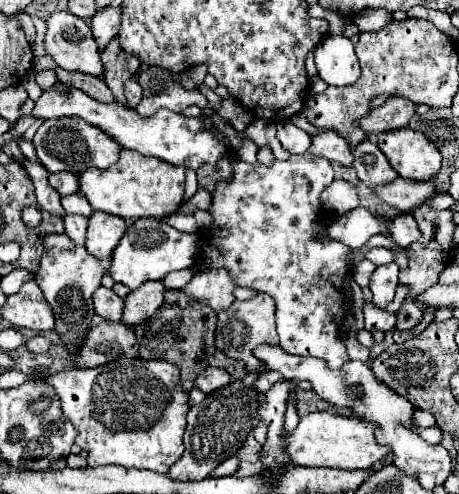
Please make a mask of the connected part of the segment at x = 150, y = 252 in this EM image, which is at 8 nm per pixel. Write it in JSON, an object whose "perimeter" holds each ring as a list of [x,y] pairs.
{"perimeter":[[[139,218],[135,220],[119,240],[119,244],[113,250],[111,266],[107,268],[107,274],[131,290],[141,286],[147,280],[163,280],[173,270],[183,270],[193,266],[195,254],[199,254],[197,234],[185,234],[175,228],[171,228],[165,220],[155,218]]]}

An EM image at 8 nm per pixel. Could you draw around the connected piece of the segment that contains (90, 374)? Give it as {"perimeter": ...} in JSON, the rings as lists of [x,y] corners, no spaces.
{"perimeter":[[[119,358],[113,362],[107,362],[103,366],[97,368],[73,368],[67,372],[55,372],[49,376],[49,384],[53,384],[53,388],[57,390],[59,398],[61,398],[61,408],[65,412],[65,416],[73,422],[73,426],[77,426],[79,436],[75,440],[75,444],[79,444],[85,452],[87,452],[87,464],[89,466],[107,466],[107,464],[119,464],[125,468],[139,468],[139,470],[169,470],[183,454],[183,432],[187,426],[187,412],[189,412],[189,392],[183,390],[181,386],[181,376],[179,376],[179,368],[171,362],[163,362],[163,360],[143,360],[143,358]]]}

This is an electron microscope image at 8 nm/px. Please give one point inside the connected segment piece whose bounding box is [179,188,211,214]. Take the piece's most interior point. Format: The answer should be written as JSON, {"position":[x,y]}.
{"position":[201,199]}

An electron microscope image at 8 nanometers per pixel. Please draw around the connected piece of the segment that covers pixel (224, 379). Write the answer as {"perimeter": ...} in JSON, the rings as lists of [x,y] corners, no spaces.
{"perimeter":[[[213,368],[213,370],[205,370],[203,374],[199,374],[195,380],[195,386],[201,388],[205,394],[211,394],[219,390],[221,386],[227,386],[229,382],[231,382],[231,376],[223,368]]]}

